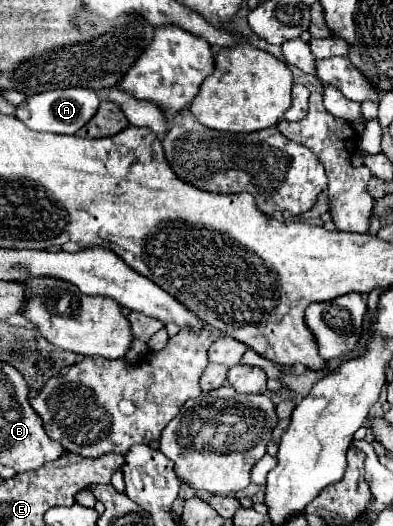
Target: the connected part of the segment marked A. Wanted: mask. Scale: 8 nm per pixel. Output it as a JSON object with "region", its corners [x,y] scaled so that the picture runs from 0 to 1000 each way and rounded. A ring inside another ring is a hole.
{"region":[[[211,167],[125,171],[125,175],[89,179],[69,186],[59,198],[48,198],[43,224],[79,247],[135,251],[135,255],[191,255],[237,224],[237,217],[247,213],[247,202],[252,202],[252,186],[237,171],[211,171]]]}

